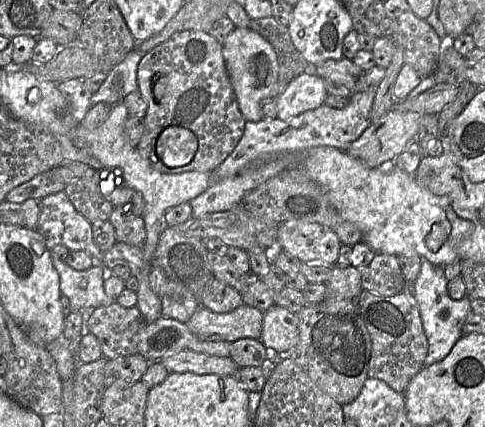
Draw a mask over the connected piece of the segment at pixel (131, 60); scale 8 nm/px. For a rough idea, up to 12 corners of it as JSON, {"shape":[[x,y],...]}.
{"shape":[[136,47],[107,74],[91,106],[115,105],[138,89]]}

